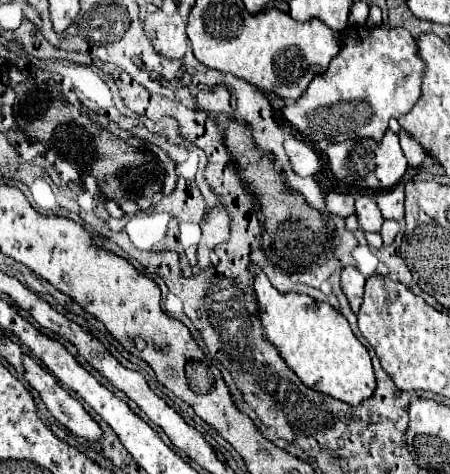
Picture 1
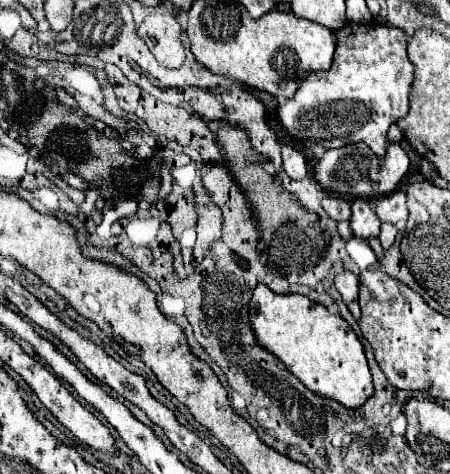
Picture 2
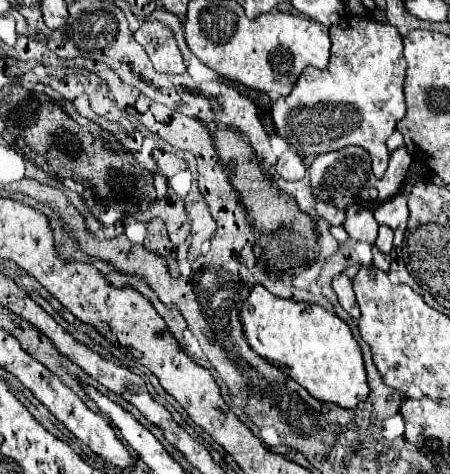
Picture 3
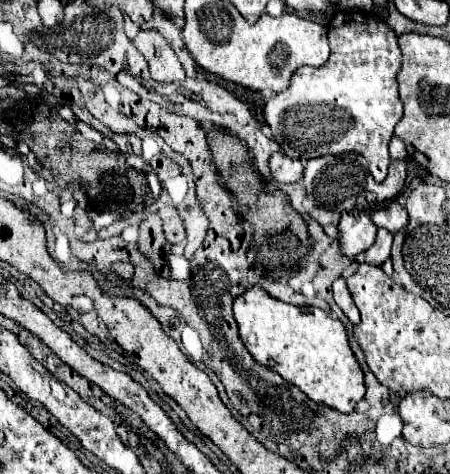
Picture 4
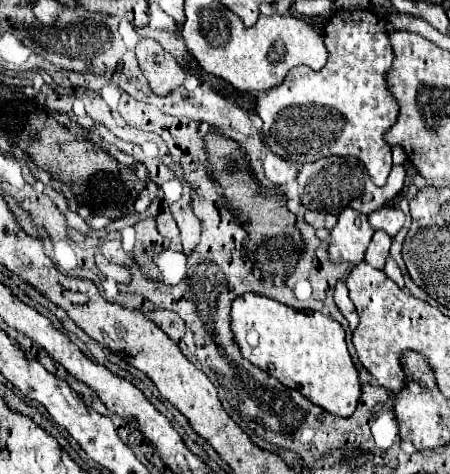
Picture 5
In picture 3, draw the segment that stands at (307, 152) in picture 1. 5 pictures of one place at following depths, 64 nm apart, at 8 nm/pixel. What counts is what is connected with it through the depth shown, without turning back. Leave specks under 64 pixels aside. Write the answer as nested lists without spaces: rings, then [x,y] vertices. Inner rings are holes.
[[[284,152],[282,156],[278,156],[274,170],[284,180],[302,180],[306,176],[306,166],[296,152]]]

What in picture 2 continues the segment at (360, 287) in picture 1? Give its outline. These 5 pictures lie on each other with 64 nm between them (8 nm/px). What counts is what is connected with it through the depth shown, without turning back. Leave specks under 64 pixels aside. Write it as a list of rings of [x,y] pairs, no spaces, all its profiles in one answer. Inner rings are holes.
[[[342,270],[340,274],[336,274],[334,278],[334,286],[342,296],[342,302],[348,306],[348,310],[352,312],[352,316],[358,320],[360,318],[360,306],[358,306],[358,276]]]

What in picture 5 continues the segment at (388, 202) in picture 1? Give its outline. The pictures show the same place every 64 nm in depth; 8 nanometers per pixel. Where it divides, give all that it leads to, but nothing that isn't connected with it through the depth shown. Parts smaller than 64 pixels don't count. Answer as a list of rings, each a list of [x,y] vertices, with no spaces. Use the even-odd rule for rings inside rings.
[[[384,206],[368,216],[368,222],[374,230],[384,230],[388,236],[396,236],[404,226],[404,212],[396,206]]]

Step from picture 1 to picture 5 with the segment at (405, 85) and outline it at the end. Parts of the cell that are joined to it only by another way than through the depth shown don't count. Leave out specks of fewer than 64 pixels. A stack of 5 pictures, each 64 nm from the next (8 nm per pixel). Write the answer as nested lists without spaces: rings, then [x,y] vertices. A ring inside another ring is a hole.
[[[338,10],[324,26],[328,62],[320,72],[292,68],[282,84],[256,98],[256,114],[262,120],[262,140],[280,158],[304,164],[324,156],[354,156],[364,162],[376,186],[384,186],[392,170],[392,150],[384,144],[384,132],[398,116],[398,104],[384,84],[384,72],[392,66],[386,22],[370,10]]]

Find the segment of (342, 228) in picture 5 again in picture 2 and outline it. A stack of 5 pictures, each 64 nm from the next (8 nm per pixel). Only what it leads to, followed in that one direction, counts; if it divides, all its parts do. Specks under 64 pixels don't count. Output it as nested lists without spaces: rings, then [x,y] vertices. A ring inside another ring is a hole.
[[[354,200],[352,202],[352,216],[350,216],[350,230],[356,238],[372,238],[380,232],[380,220],[376,220],[376,212],[372,212],[372,202],[368,200]]]

